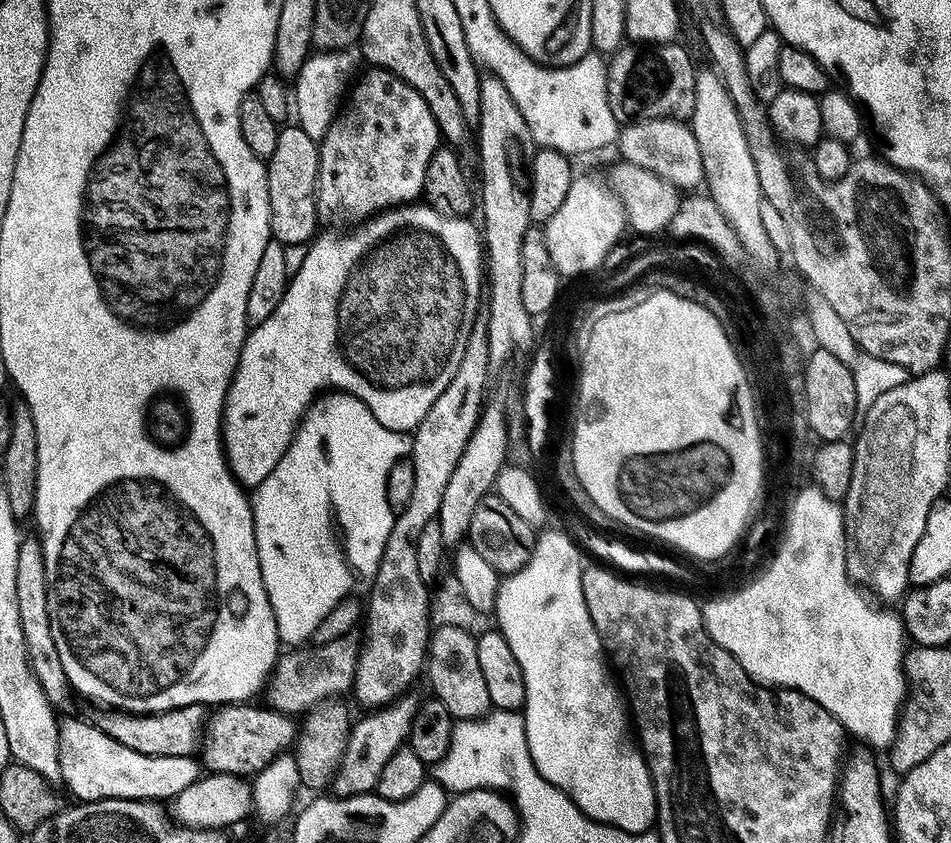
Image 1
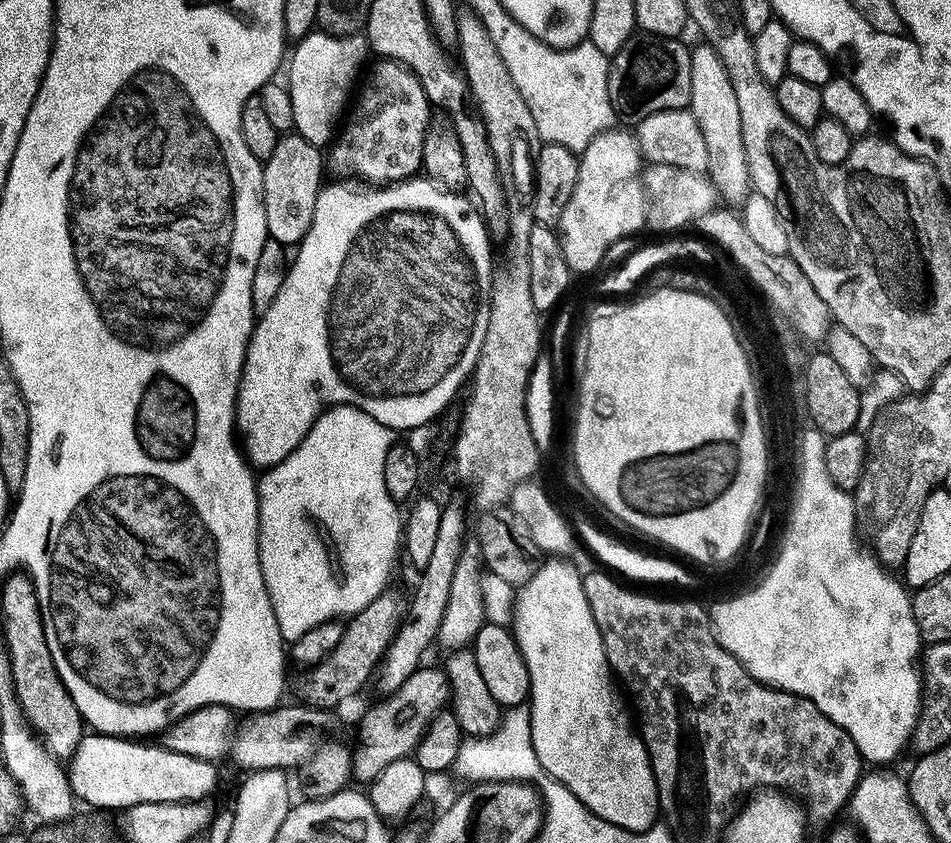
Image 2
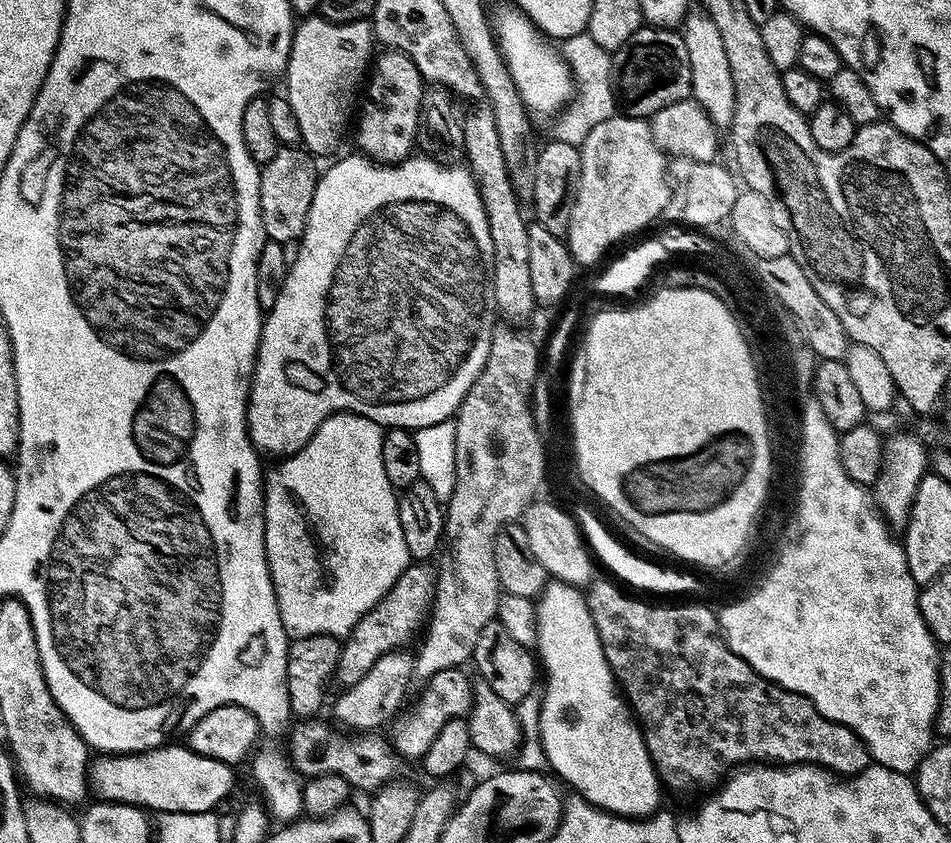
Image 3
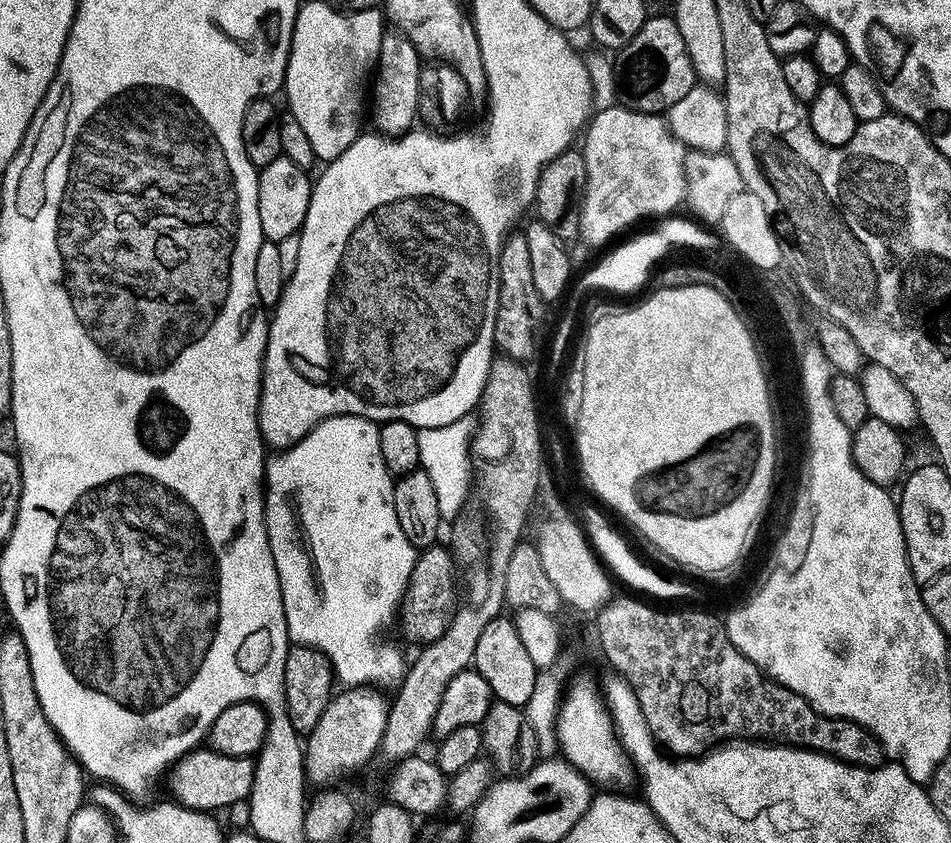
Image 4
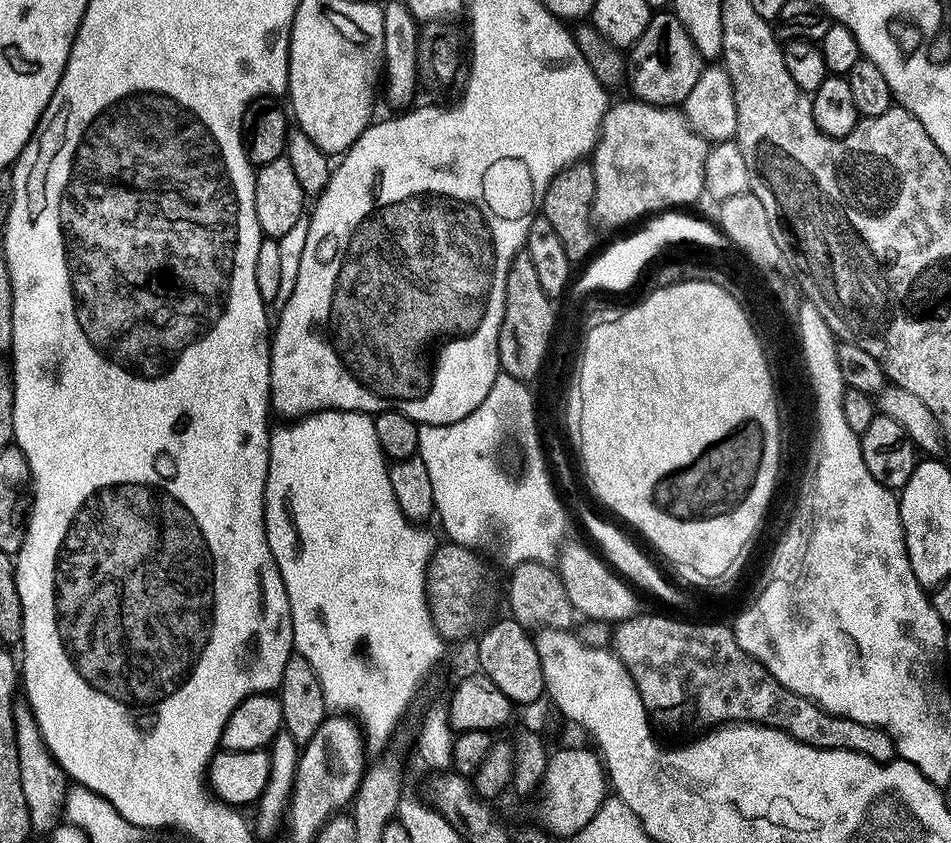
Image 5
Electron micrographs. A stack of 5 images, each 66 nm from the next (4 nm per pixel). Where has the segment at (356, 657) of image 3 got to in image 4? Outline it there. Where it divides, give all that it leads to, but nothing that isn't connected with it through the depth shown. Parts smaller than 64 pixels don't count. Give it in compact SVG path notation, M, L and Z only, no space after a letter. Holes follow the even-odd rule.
M438 547L423 549L417 555L408 588L398 609L402 620L404 616L405 634L412 640L424 640L420 642L437 640L443 634L458 600L458 565L447 547Z

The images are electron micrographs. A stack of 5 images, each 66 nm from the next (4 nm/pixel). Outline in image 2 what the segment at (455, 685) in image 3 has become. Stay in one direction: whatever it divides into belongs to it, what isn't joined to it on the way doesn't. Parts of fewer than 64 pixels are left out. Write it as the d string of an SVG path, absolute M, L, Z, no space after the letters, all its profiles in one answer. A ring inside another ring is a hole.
M443 667L417 668L398 690L387 695L384 700L374 705L360 720L360 749L352 754L352 774L364 786L371 784L390 762L398 762L398 758L406 758L415 753L418 742L424 737L428 723L438 713L445 711L450 700L448 679Z

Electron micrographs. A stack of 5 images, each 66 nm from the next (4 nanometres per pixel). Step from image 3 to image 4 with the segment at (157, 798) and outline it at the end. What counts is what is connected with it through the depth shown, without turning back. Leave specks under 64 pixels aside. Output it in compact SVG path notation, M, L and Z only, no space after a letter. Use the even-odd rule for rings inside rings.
M201 746L181 756L171 765L172 792L177 804L199 812L211 813L214 808L228 808L239 800L247 801L254 784L255 763L246 756L227 756Z

